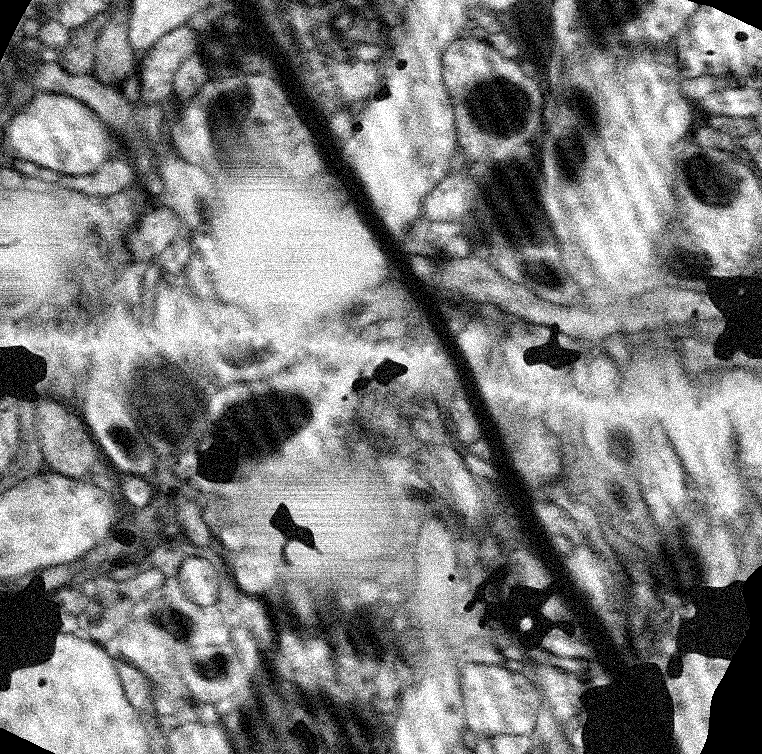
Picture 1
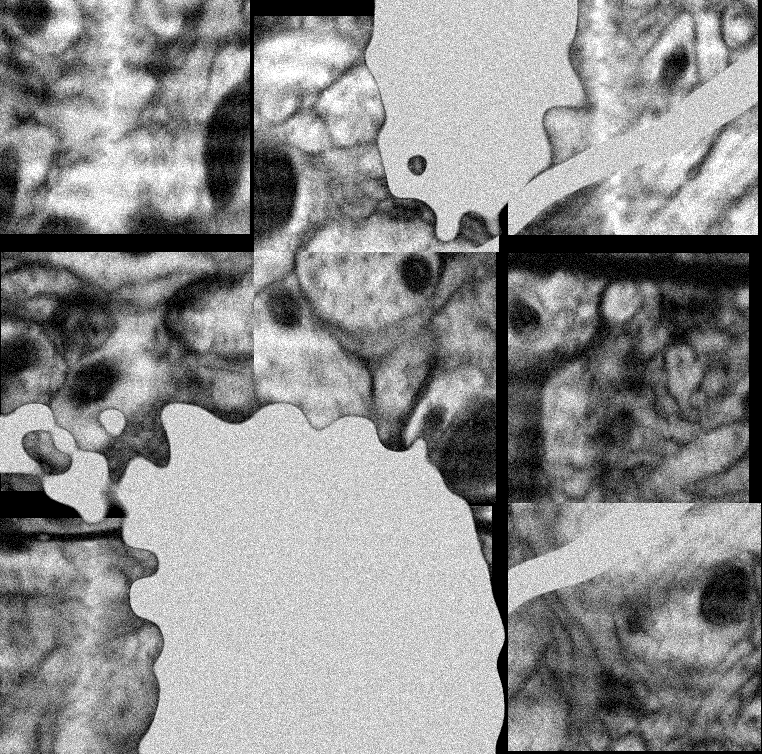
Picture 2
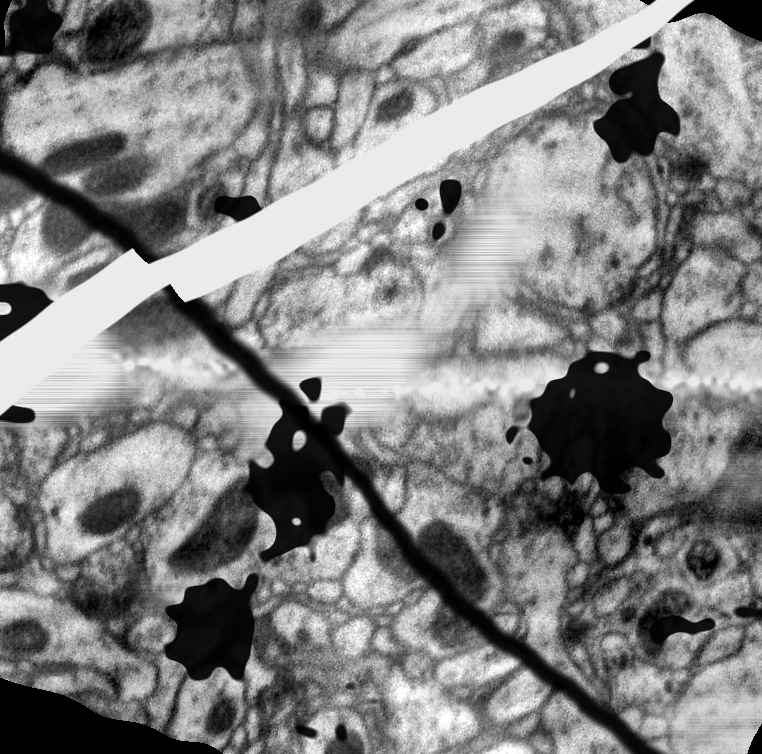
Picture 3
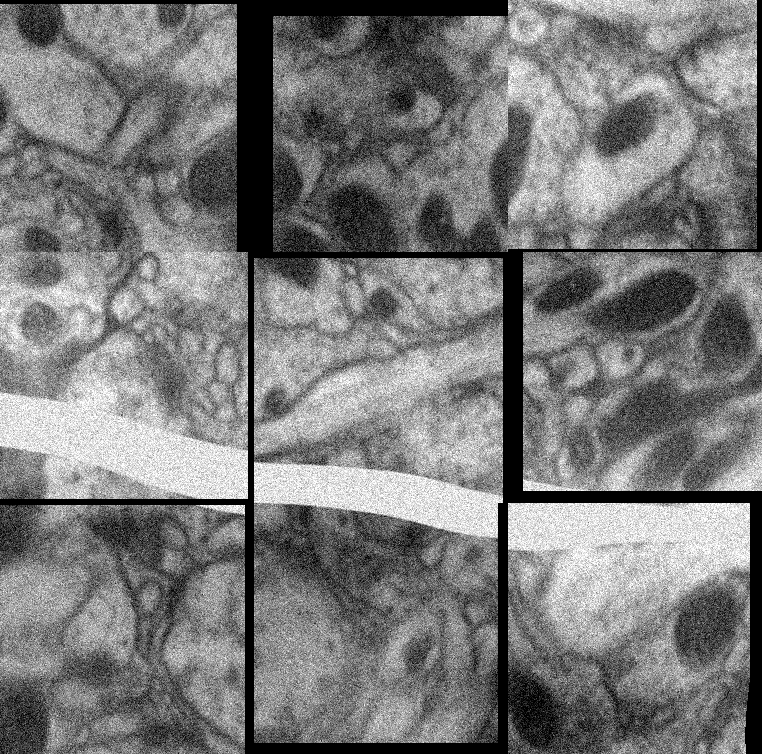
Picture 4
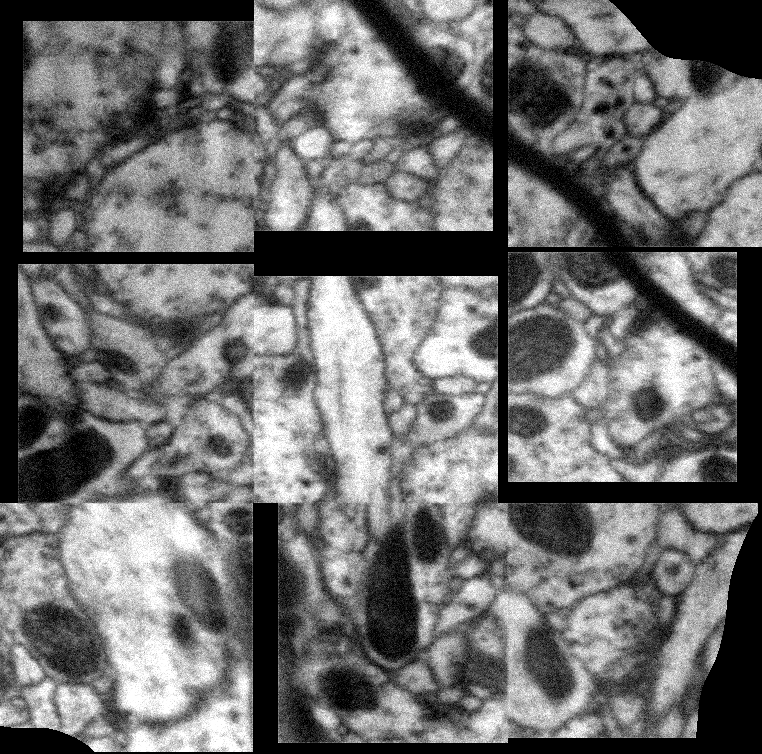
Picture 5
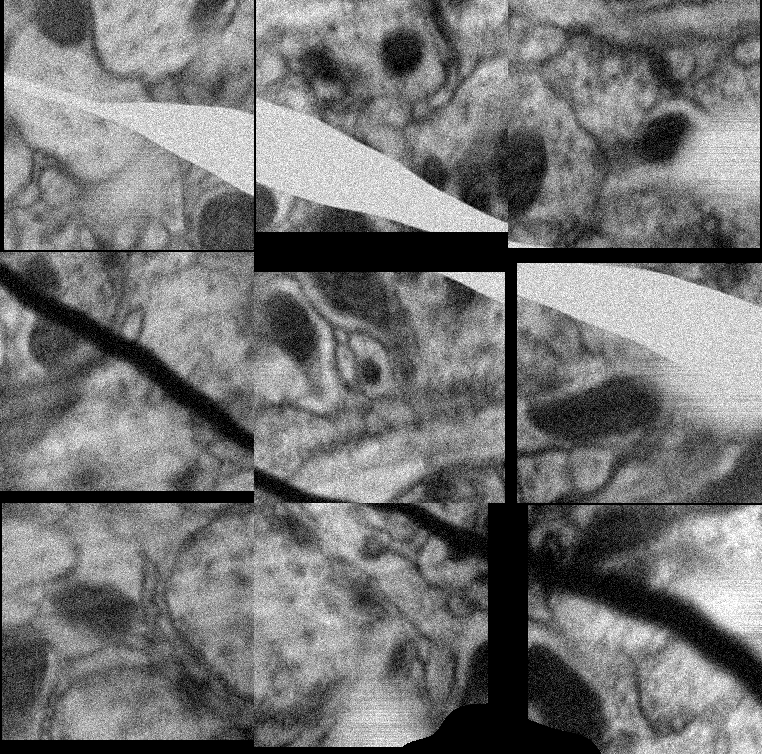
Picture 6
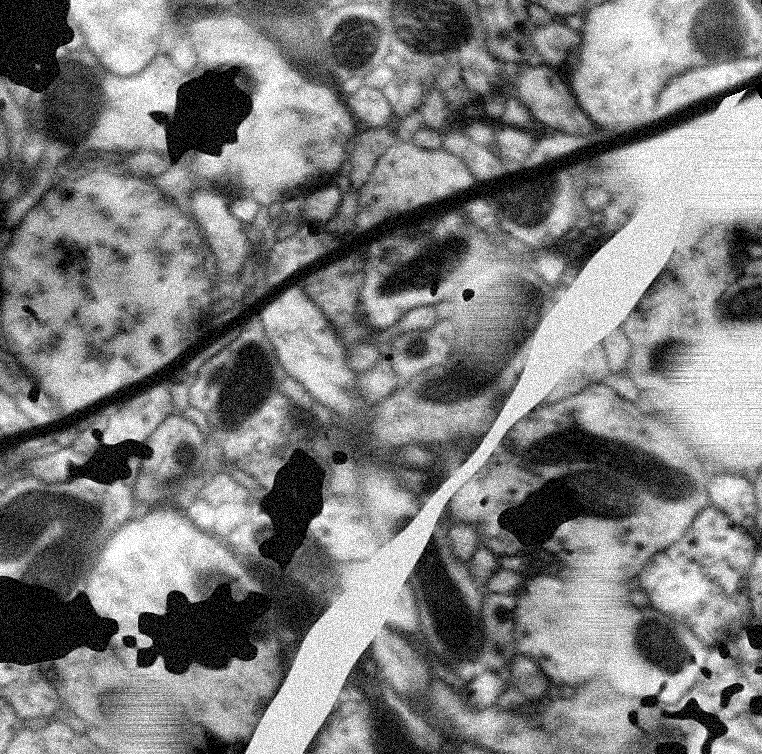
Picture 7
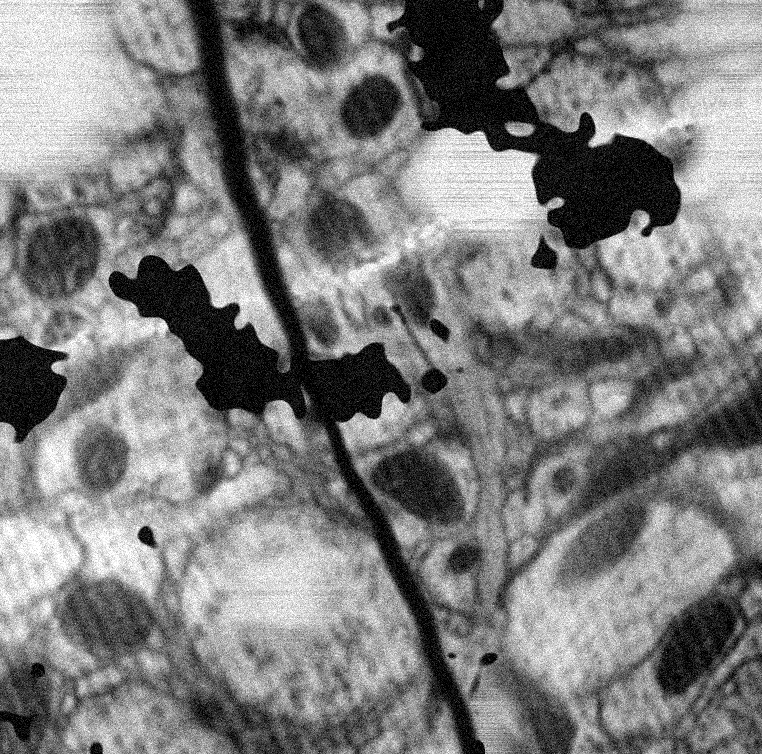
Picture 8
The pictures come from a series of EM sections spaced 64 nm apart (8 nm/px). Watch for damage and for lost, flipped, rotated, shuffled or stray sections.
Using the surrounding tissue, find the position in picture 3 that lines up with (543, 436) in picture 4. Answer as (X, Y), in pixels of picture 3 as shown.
(263, 276)

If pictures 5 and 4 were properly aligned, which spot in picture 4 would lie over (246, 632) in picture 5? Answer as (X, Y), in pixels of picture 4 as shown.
(686, 413)

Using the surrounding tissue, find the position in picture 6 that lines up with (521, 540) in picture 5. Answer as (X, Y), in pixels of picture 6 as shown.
(536, 198)

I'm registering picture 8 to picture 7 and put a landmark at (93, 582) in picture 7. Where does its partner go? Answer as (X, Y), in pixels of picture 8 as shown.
(556, 680)

